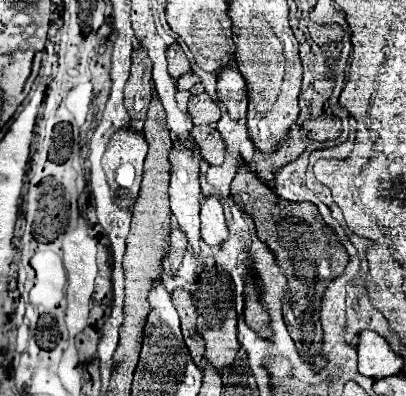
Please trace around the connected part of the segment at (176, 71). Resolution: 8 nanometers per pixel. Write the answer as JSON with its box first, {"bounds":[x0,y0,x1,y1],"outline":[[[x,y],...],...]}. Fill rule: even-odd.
{"bounds":[166,42,190,78],"outline":[[[174,42],[172,46],[168,46],[166,58],[168,58],[168,72],[170,72],[172,78],[180,78],[182,74],[190,72],[190,62],[188,62],[186,54],[182,52],[180,44]]]}

